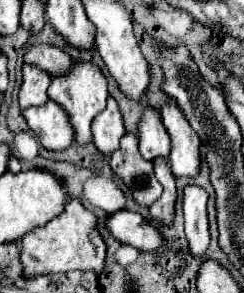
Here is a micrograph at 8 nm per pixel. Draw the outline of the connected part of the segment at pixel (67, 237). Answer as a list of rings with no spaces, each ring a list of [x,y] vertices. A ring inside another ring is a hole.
[[[71,199],[67,209],[53,217],[47,225],[33,229],[21,239],[19,261],[23,265],[23,275],[37,277],[47,273],[67,273],[67,271],[101,271],[105,265],[105,243],[97,231],[95,215],[81,205],[79,199]]]

